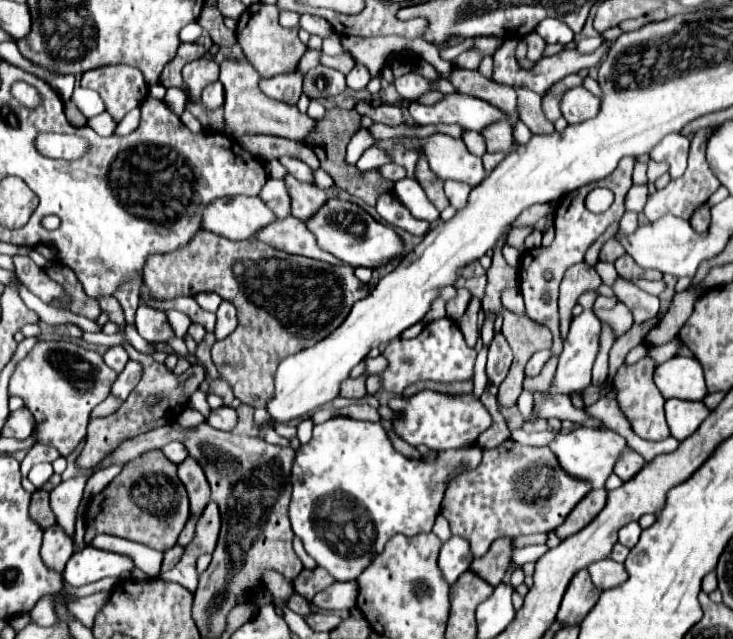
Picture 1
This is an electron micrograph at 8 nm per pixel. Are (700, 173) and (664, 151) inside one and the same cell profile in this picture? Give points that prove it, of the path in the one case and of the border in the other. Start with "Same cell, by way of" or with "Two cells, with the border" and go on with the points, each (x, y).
Two cells, with the border (672, 179), (682, 177), (682, 175), (685, 173), (685, 170), (687, 169), (687, 160), (689, 157), (689, 148), (691, 145), (690, 139)

